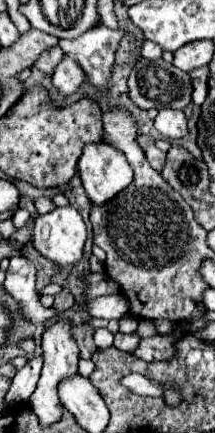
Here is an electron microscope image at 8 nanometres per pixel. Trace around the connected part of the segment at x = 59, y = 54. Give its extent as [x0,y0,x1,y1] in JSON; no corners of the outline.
[33,48,63,76]

